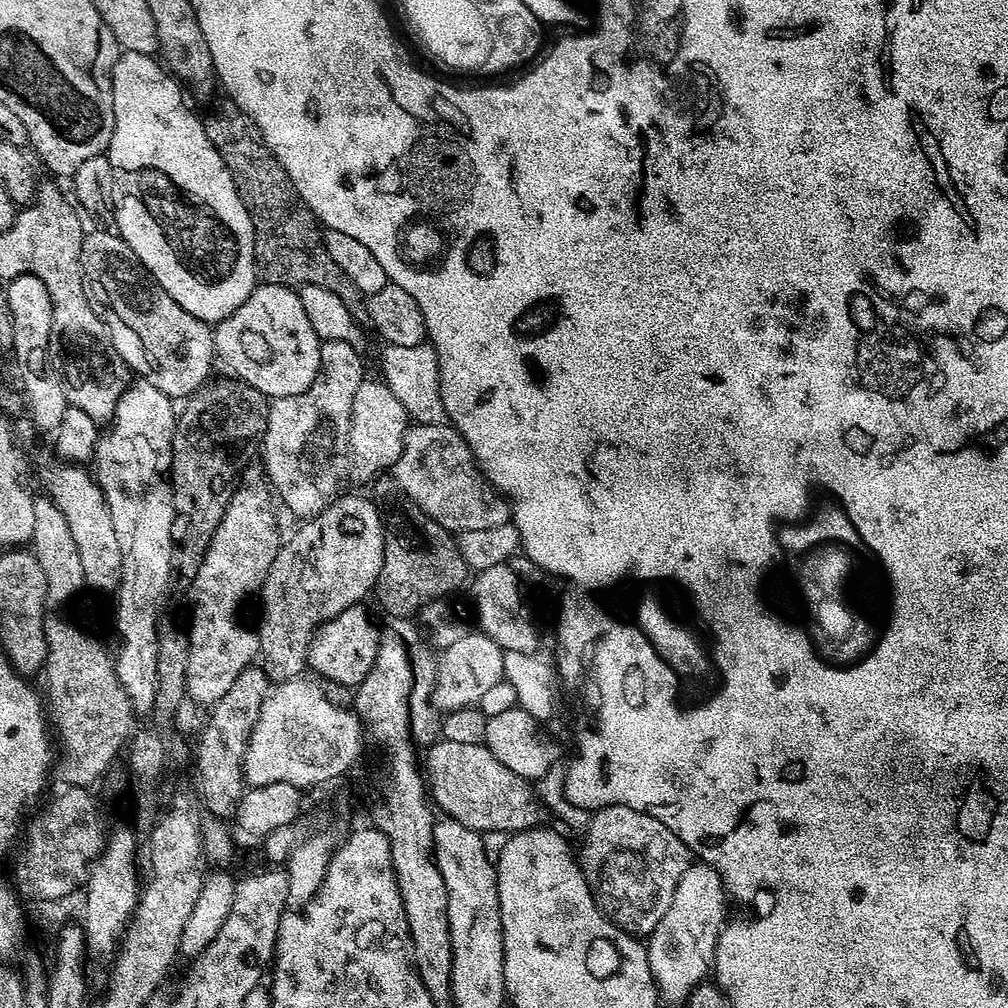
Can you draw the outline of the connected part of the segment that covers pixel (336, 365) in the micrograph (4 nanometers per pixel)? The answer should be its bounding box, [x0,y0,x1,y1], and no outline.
[262,340,366,518]

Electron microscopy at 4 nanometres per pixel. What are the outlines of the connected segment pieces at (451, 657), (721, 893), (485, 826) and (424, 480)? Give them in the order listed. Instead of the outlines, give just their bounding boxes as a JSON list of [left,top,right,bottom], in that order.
[[432,630,505,714],[646,863,726,1005],[426,738,542,833],[390,422,511,534]]

